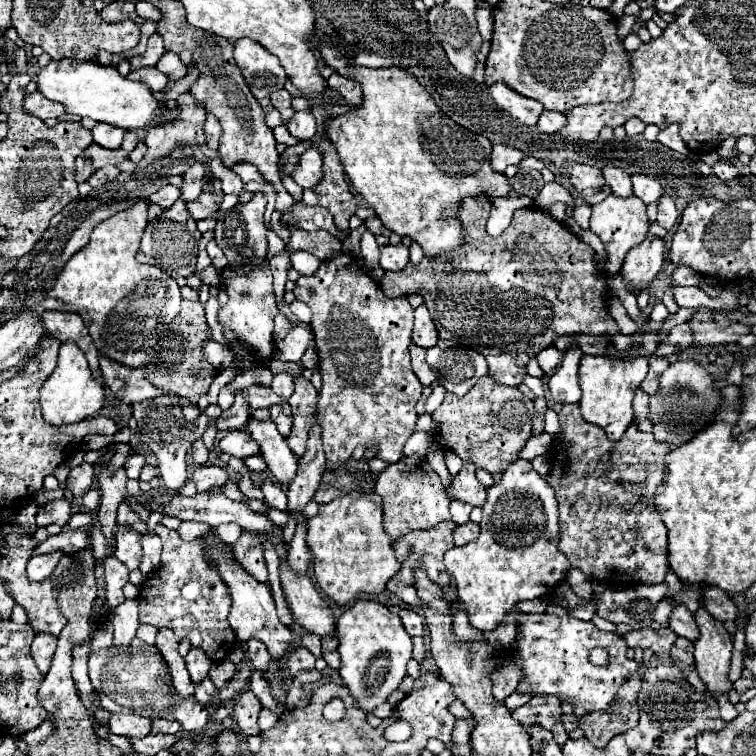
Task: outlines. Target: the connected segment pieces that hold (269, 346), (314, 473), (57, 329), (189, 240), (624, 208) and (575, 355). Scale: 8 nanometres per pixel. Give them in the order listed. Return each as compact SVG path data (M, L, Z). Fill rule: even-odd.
M260 262L260 266L246 276L236 274L232 268L224 268L224 274L228 276L226 294L230 300L224 308L220 308L220 326L230 326L236 332L238 340L254 346L254 354L258 358L268 360L274 350L272 330L274 330L274 316L278 314L278 306L272 290L272 272L268 262Z
M314 416L314 424L308 430L306 452L298 460L298 472L288 486L288 512L296 508L304 508L320 486L322 474L326 470L326 458L324 458L320 434L322 434L322 428Z
M46 310L42 314L42 324L46 328L46 332L54 338L58 338L60 342L76 342L76 346L86 354L88 364L92 368L92 374L98 382L104 384L104 380L100 380L100 366L98 366L98 350L92 344L92 338L88 334L88 328L84 326L80 314L74 312L62 312L62 310Z
M176 200L172 208L164 210L156 220L148 222L146 232L142 236L142 242L140 242L140 250L146 256L156 258L162 264L162 268L188 278L188 276L196 274L198 242L200 242L200 230L196 228L196 222L188 214L188 210L184 206L184 200Z
M610 194L604 202L594 204L592 206L592 218L590 218L590 230L602 240L604 248L606 248L606 264L604 264L604 272L614 276L618 274L622 260L626 256L626 252L634 246L638 246L640 242L644 242L646 234L648 234L648 218L646 218L646 206L640 202L640 198L632 196L632 198L616 198L614 194Z
M572 338L572 348L564 352L558 370L548 380L548 388L554 402L576 404L580 400L580 386L578 386L580 358L582 358L582 350L578 348L578 342Z

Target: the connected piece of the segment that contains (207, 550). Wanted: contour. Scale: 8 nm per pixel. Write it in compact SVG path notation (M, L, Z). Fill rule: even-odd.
M208 530L202 536L202 542L204 542L204 554L208 558L208 564L216 566L220 578L230 588L232 610L230 610L230 618L228 620L230 620L230 626L236 632L238 640L240 642L248 642L248 640L256 638L256 640L260 640L268 648L268 654L272 656L272 660L280 660L286 654L286 650L288 650L288 642L294 640L294 632L290 628L286 628L286 626L280 624L280 620L276 616L276 606L274 606L270 588L264 586L264 584L260 584L254 576L250 576L236 562L236 558L232 556L232 550L218 550L218 546L228 546L228 544L224 544L212 530Z

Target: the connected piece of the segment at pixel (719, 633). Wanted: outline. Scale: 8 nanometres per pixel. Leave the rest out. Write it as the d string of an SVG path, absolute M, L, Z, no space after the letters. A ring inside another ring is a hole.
M696 614L696 624L700 628L700 640L694 644L696 672L712 694L728 694L734 684L728 680L732 638L722 622L716 622L710 614Z

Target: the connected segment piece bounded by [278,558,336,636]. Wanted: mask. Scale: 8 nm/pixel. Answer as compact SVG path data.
M280 558L280 584L288 598L290 610L300 626L318 636L334 634L334 616L328 604L322 600L320 592L314 588L308 576L296 576L288 566L286 558Z

